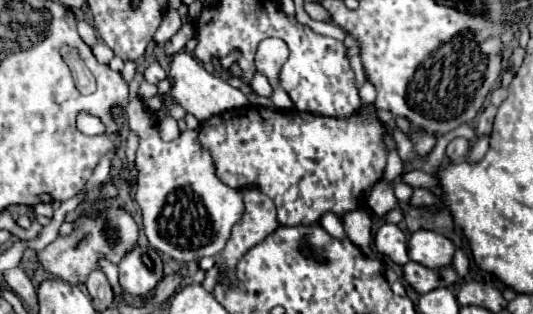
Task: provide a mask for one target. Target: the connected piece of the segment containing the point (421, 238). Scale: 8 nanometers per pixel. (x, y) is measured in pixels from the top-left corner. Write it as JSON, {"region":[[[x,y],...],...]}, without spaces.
{"region":[[[418,229],[408,241],[408,257],[424,267],[448,267],[454,257],[454,245],[440,233]]]}

